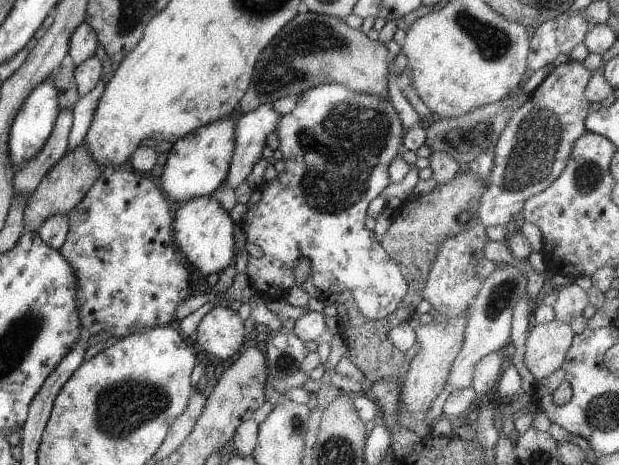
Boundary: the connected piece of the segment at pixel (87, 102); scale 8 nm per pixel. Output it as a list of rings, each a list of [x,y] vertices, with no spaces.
[[[101,79],[97,81],[97,85],[89,90],[89,93],[84,93],[79,96],[77,103],[72,109],[72,124],[67,136],[66,151],[71,151],[73,147],[82,143],[85,132],[89,129],[91,123],[91,117],[97,107],[99,97],[103,93],[104,84]]]

